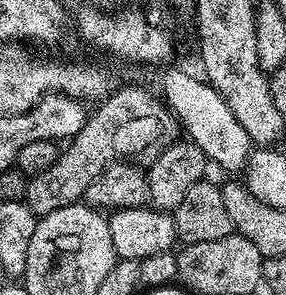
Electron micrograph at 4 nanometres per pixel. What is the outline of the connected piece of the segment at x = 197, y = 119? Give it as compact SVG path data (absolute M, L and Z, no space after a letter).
M169 67L165 68L167 71L162 75L160 95L170 112L176 116L178 126L184 132L185 138L196 144L206 154L211 164L219 163L226 171L241 172L252 150L248 133L244 133L244 125L236 121L224 97L220 97L220 93L216 93L216 89L210 86L205 78L197 74L189 75L178 67Z

